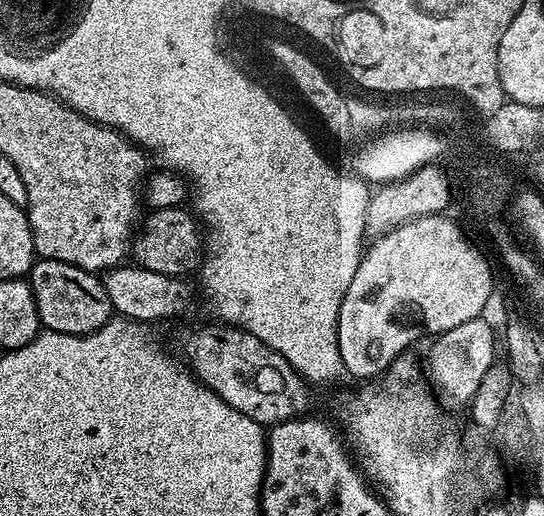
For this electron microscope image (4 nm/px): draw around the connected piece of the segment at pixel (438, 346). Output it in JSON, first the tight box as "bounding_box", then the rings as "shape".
{"bounding_box":[425,316,496,409],"shape":[[[478,316],[469,322],[461,322],[461,326],[453,326],[453,330],[441,332],[434,337],[431,353],[427,356],[425,376],[429,381],[440,405],[444,409],[459,408],[470,405],[471,400],[489,370],[496,363],[495,332],[487,318]]]}

